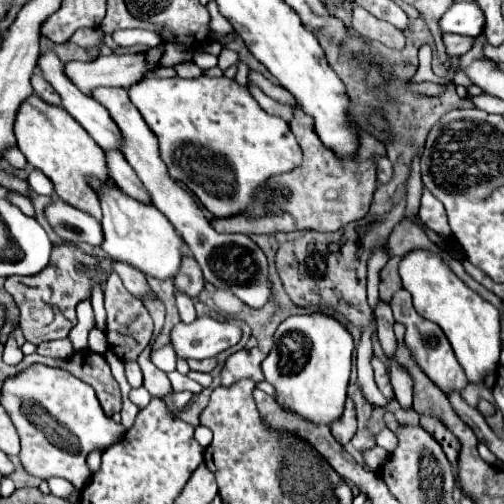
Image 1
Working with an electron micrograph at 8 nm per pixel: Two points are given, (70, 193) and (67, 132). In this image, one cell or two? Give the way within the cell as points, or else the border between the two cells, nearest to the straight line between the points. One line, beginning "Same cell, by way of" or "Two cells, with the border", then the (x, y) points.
Same cell, by way of (67, 182)

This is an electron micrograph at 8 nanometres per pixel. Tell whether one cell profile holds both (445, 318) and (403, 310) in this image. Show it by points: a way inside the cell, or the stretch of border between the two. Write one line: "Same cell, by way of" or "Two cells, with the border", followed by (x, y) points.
Two cells, with the border (415, 309), (421, 317), (441, 327), (463, 371), (465, 371), (468, 381)

